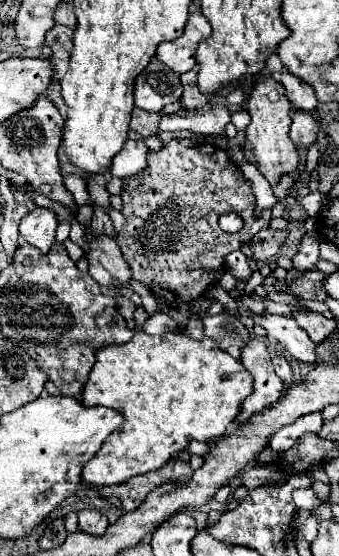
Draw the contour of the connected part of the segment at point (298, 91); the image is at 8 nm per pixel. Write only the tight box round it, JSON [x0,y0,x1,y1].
[280,71,318,111]

